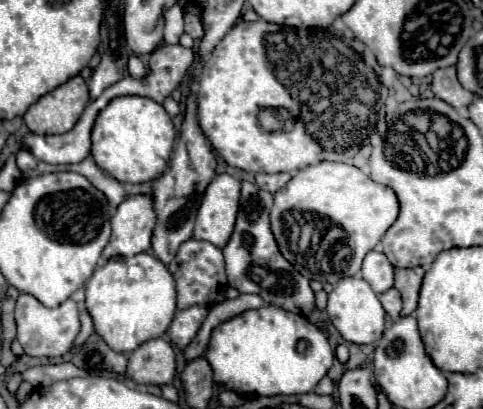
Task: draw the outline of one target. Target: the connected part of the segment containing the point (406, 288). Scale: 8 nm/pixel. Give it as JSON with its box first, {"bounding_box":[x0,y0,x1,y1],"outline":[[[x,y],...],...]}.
{"bounding_box":[394,266,424,316],"outline":[[[416,266],[416,268],[398,268],[396,270],[394,288],[402,294],[402,300],[404,300],[404,314],[400,314],[400,316],[408,316],[416,310],[422,278],[424,278],[424,270],[420,266]]]}

